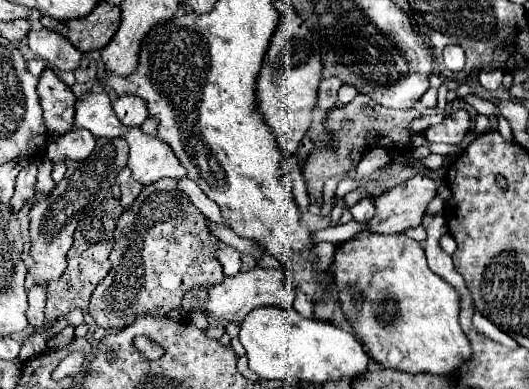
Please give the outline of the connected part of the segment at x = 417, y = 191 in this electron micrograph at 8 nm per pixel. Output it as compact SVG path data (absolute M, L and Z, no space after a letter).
M417 175L417 177L409 179L407 183L395 187L395 189L389 189L383 195L375 197L373 199L375 215L367 221L365 231L369 231L369 233L385 233L387 235L387 233L403 233L409 227L421 225L421 219L423 219L423 213L425 213L429 201L437 195L437 187L439 187L437 181L433 181L429 177L423 177L423 175Z

